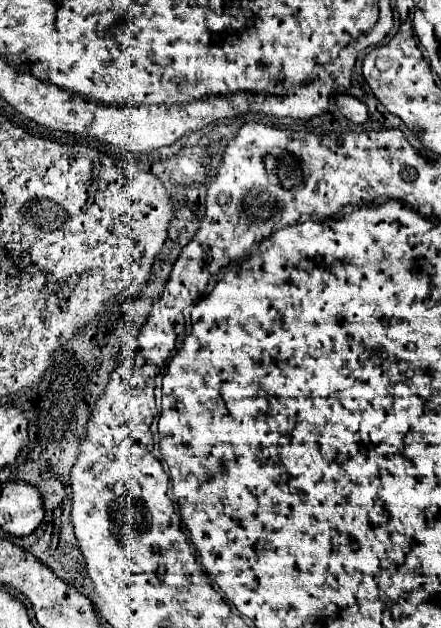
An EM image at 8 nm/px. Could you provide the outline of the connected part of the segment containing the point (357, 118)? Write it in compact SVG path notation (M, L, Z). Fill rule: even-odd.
M337 95L337 105L339 105L341 113L343 113L349 121L353 121L353 123L357 123L357 125L361 125L361 123L365 123L365 121L369 119L369 113L367 113L365 103L361 103L359 99L355 99L355 97L351 97L351 95Z

